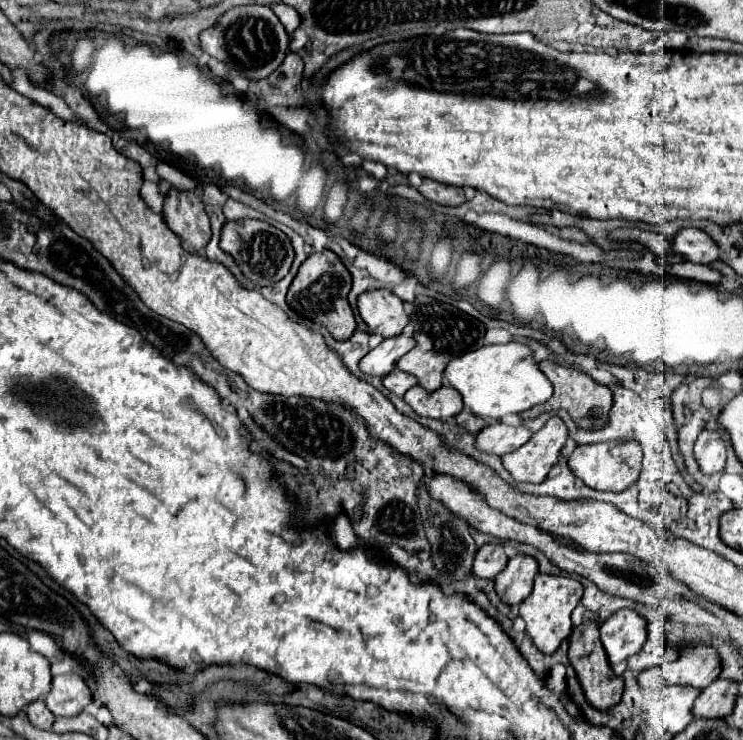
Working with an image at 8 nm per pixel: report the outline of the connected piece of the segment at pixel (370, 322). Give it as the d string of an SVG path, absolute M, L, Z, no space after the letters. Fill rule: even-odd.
M389 289L365 291L357 299L357 307L361 319L369 327L369 333L377 333L381 337L395 337L409 323L409 317L403 311L403 301ZM379 295L383 295L383 301L377 299Z

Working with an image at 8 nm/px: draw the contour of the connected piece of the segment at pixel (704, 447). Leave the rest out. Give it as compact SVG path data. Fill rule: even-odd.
M701 433L695 441L695 459L705 475L715 475L725 469L725 445L717 433Z

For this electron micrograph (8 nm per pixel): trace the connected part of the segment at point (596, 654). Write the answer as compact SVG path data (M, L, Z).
M589 623L585 627L575 627L575 631L569 639L569 663L573 665L577 679L581 683L581 689L585 693L585 699L589 701L591 707L595 707L599 711L607 711L621 701L623 679L615 677L611 667L609 667L605 649L599 641L599 625L597 623Z

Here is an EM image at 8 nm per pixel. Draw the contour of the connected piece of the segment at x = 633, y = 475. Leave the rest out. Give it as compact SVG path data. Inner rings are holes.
M603 441L593 445L579 445L569 457L569 469L585 485L599 491L623 491L633 485L641 471L641 447L633 441ZM605 449L605 453L601 451Z

